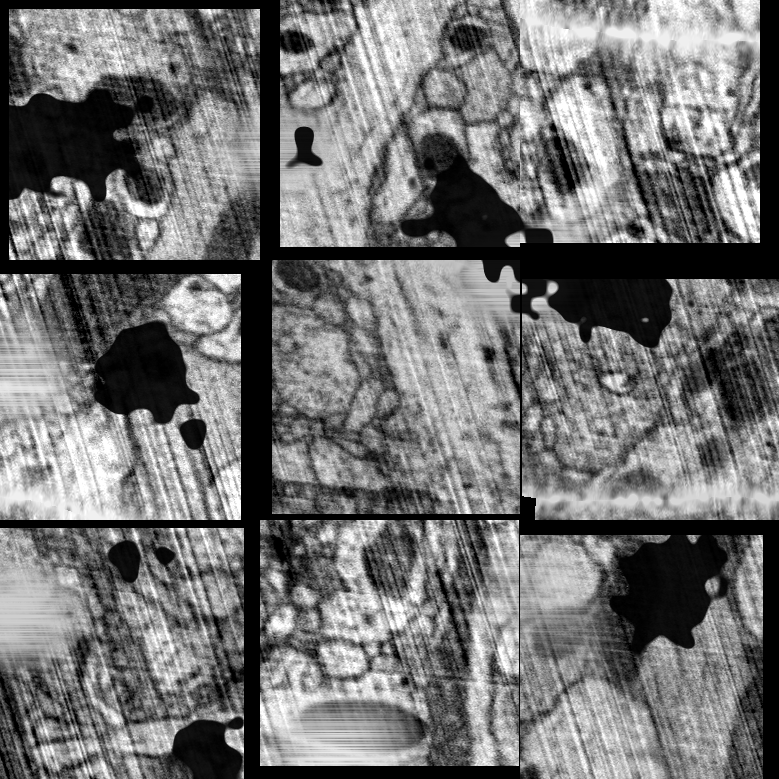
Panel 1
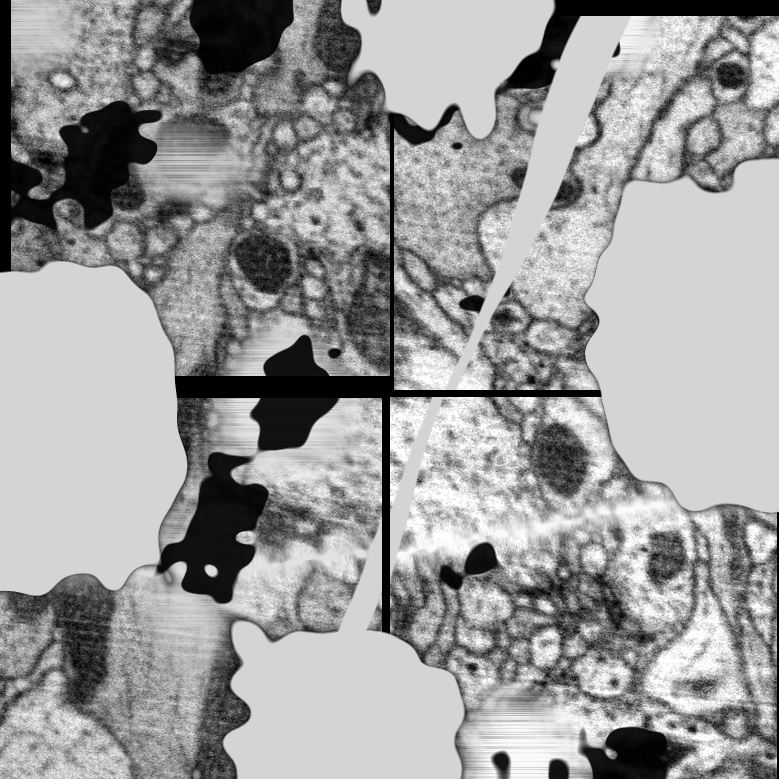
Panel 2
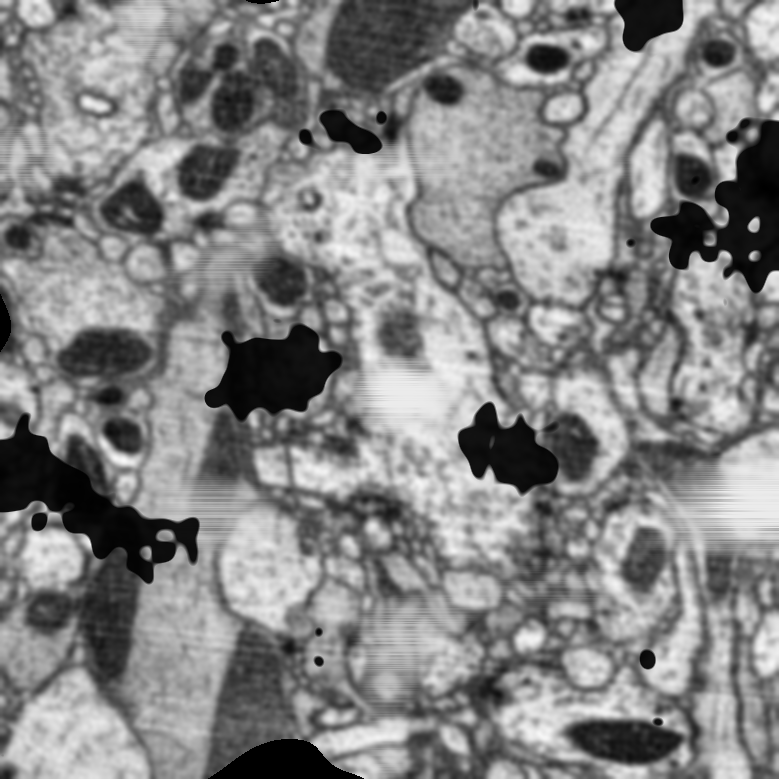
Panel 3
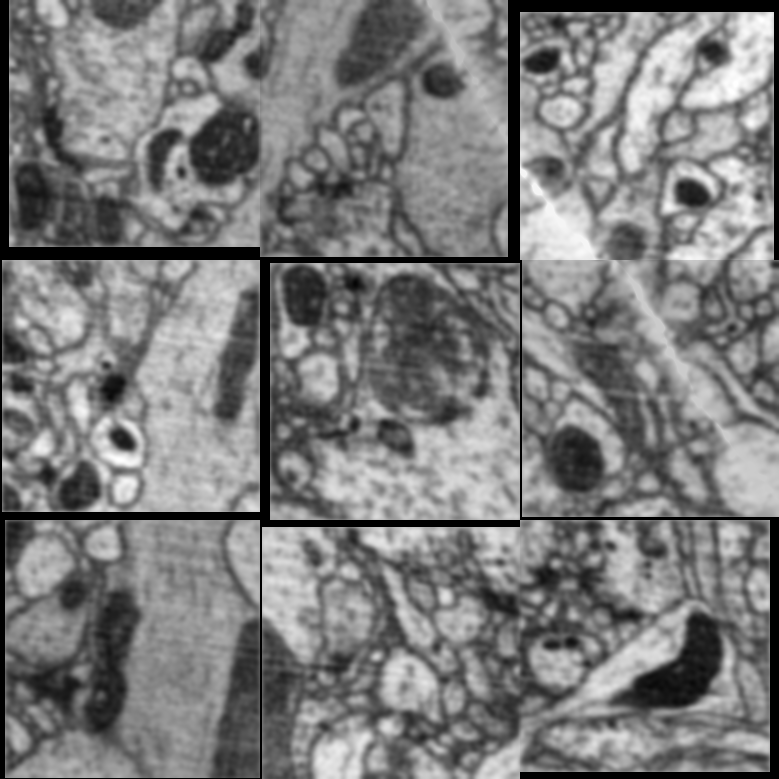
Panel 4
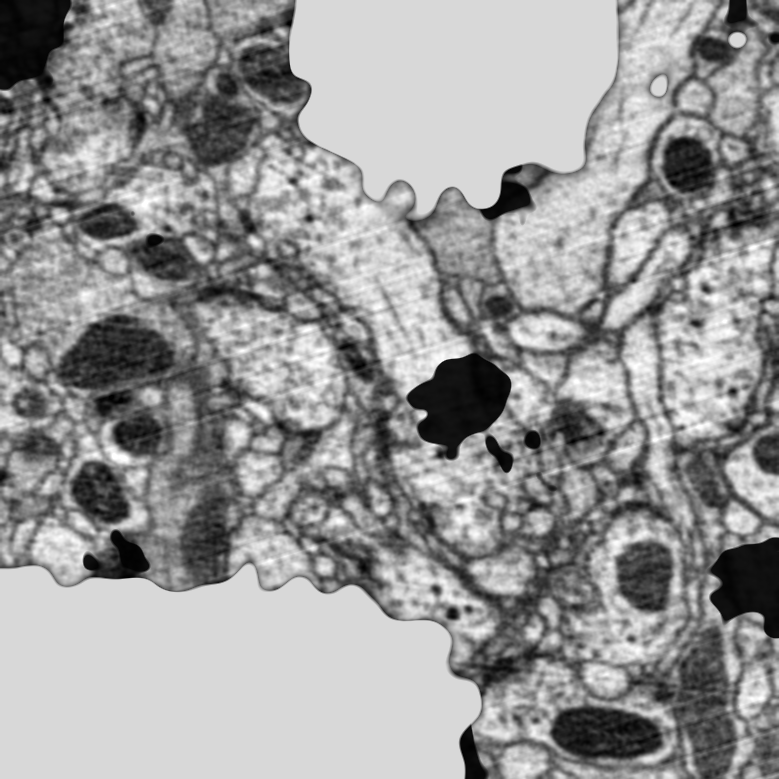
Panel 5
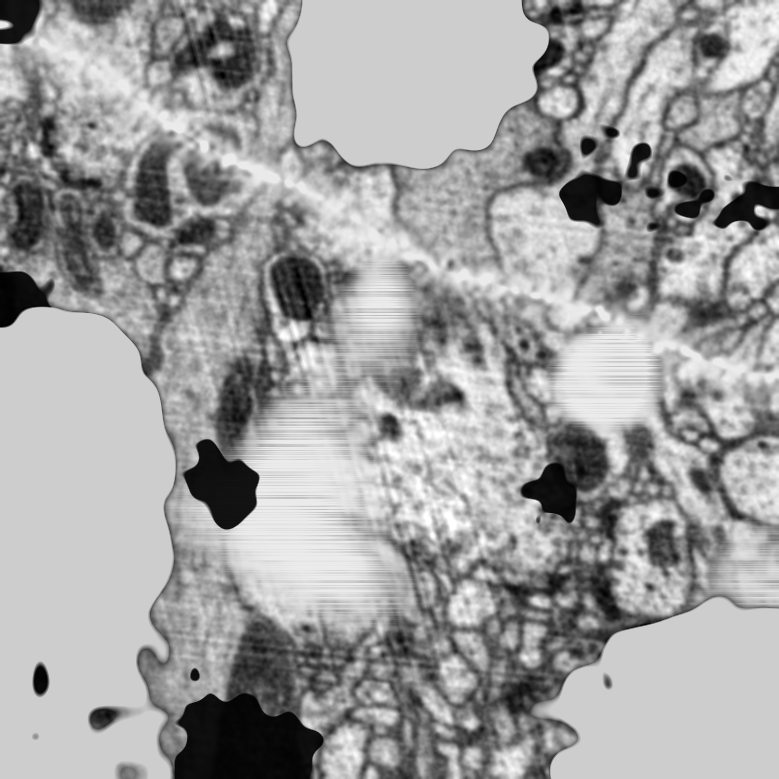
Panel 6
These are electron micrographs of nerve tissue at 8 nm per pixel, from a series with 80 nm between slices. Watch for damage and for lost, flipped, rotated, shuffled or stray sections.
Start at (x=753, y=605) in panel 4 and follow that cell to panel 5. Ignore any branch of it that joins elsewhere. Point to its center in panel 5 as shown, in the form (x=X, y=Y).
(x=754, y=690)

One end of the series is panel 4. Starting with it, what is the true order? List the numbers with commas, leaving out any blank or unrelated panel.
4, 6, 2, 3, 1, 5

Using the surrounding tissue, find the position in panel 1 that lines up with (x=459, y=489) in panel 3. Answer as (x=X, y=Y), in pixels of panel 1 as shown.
(x=480, y=485)

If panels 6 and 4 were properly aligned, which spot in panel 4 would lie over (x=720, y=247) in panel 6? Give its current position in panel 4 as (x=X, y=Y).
(x=720, y=256)

